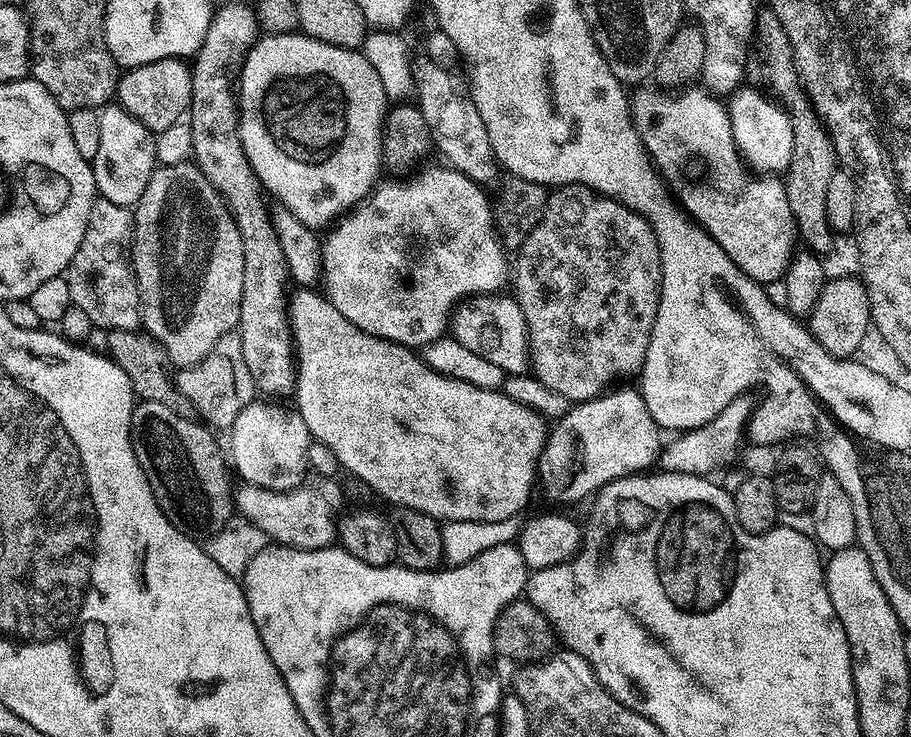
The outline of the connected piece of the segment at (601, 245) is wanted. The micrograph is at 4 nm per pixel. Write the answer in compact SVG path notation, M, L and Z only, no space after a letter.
M565 184L557 187L549 195L544 217L538 222L536 229L520 243L520 247L515 253L514 284L515 280L514 298L520 304L524 321L528 327L528 345L531 359L534 361L534 372L536 368L537 376L550 391L572 400L568 402L583 402L601 395L611 385L608 383L618 376L626 376L630 372L632 374L639 373L640 368L644 365L646 346L650 342L650 334L656 321L660 301L660 247L656 241L654 230L639 212L627 208L625 204L619 204L611 196L603 196L601 192L596 192L584 184Z

